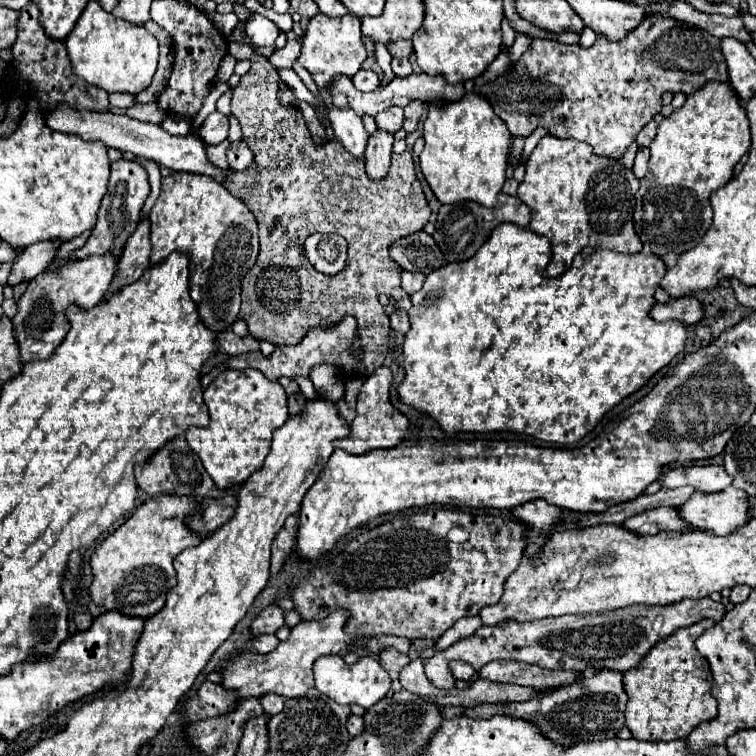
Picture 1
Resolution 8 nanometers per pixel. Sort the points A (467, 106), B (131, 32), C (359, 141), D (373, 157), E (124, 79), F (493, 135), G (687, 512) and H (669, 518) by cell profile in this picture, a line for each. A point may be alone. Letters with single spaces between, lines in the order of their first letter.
A F
B E
C
D
G
H

